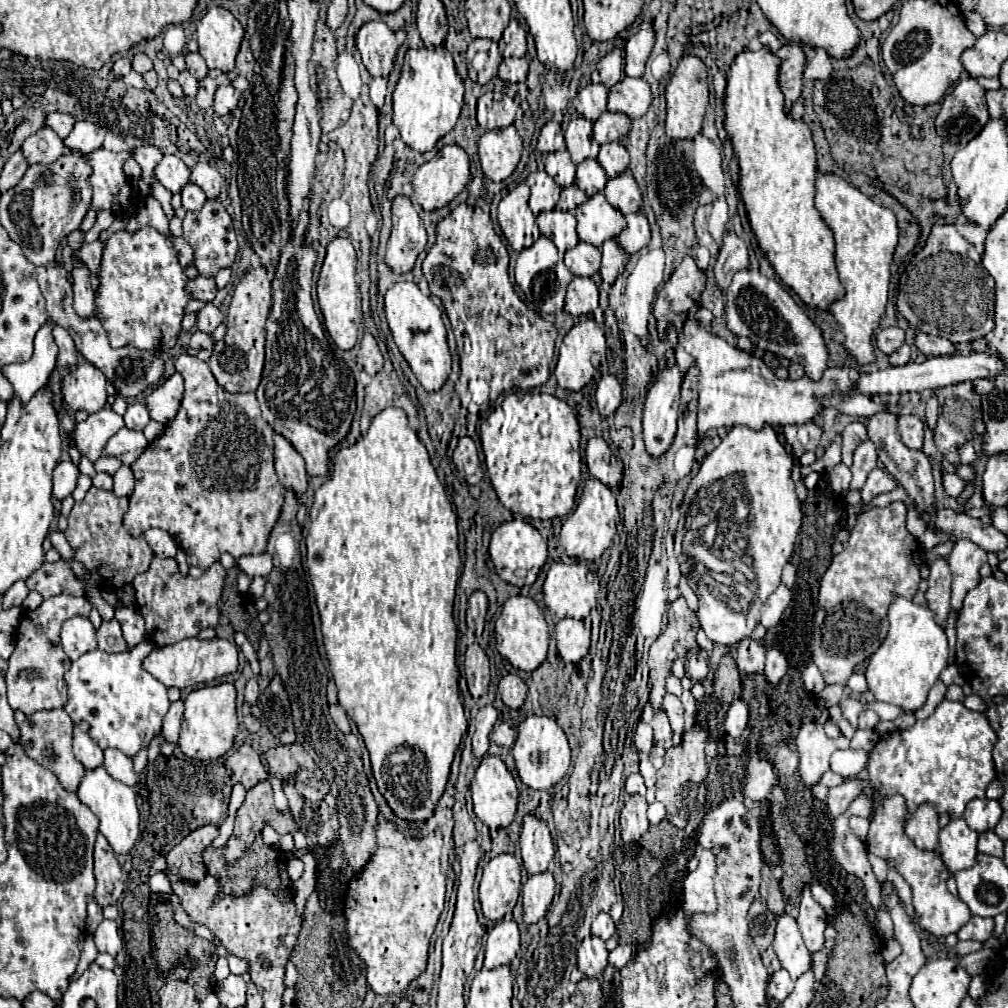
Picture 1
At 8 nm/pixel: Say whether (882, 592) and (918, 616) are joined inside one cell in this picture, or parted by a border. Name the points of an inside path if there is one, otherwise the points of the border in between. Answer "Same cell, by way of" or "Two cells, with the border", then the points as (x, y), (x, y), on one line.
Two cells, with the border (870, 658), (878, 650), (878, 647), (884, 642), (888, 634), (889, 621), (887, 614), (891, 604), (894, 604), (894, 601), (899, 596), (913, 600)

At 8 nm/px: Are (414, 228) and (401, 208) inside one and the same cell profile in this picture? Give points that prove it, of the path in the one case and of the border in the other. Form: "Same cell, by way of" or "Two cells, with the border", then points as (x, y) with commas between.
Same cell, by way of (406, 218)

